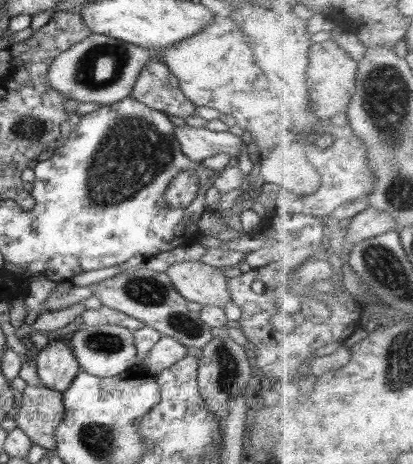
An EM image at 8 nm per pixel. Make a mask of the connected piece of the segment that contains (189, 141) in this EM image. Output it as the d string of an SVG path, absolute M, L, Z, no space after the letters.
M186 124L174 126L174 134L181 144L181 151L190 160L199 163L220 152L226 152L232 156L244 143L244 137L236 136L228 131L218 132L206 127L196 128Z

